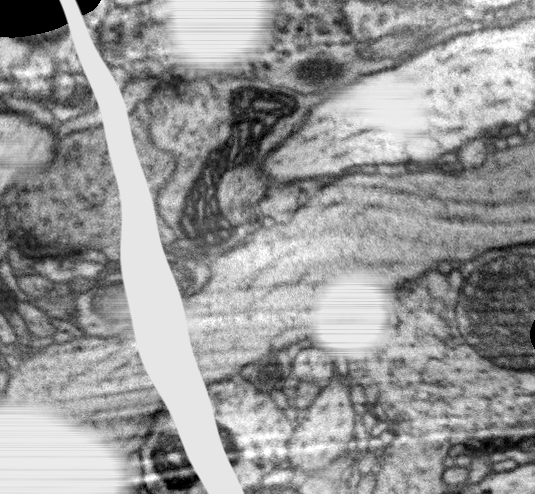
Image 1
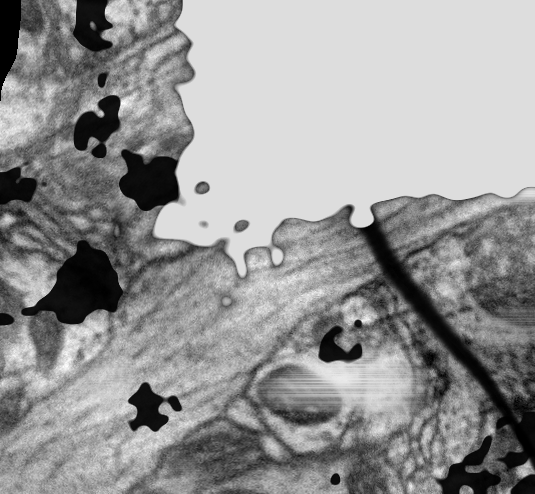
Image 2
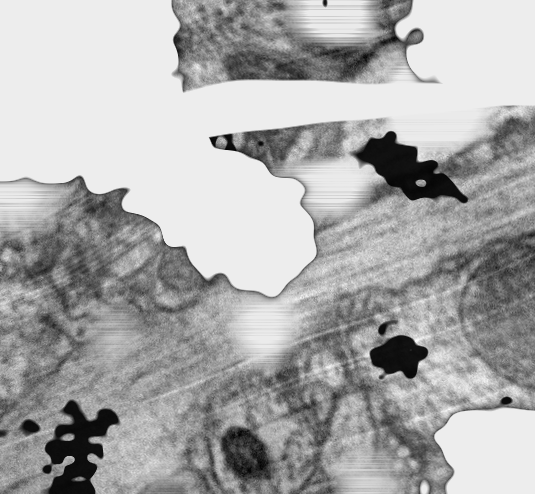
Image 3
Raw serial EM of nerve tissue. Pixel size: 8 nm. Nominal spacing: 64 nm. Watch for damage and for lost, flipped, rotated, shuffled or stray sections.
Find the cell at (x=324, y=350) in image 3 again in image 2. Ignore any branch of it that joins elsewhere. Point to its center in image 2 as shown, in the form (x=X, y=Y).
(x=357, y=313)

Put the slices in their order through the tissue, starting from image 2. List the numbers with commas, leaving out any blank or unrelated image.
2, 1, 3

